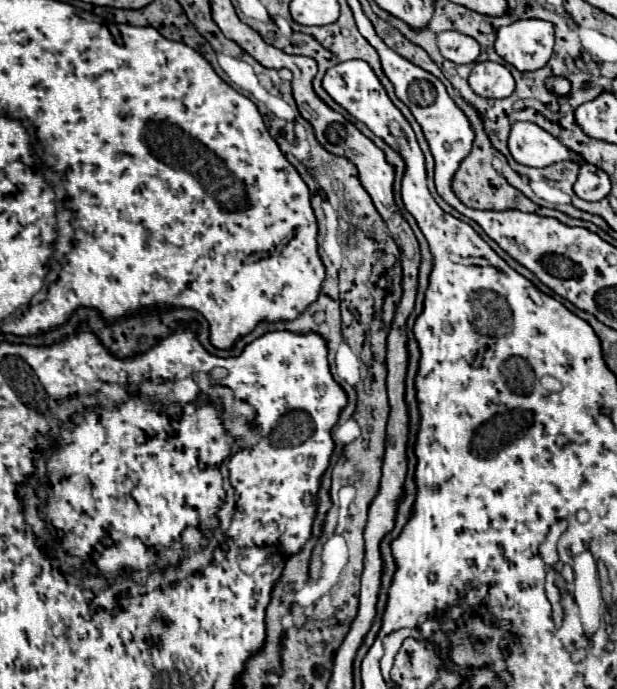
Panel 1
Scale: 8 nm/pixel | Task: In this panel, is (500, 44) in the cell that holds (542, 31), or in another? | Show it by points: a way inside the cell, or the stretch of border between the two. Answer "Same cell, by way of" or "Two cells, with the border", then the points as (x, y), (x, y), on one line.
Same cell, by way of (526, 39)

